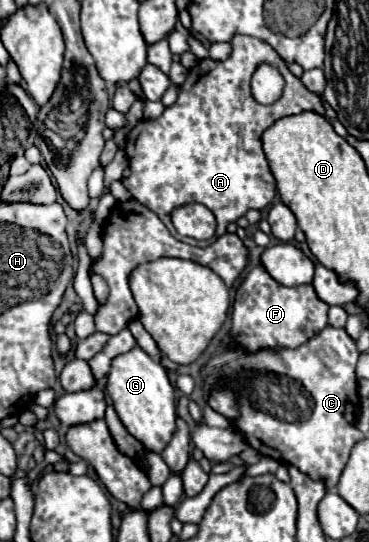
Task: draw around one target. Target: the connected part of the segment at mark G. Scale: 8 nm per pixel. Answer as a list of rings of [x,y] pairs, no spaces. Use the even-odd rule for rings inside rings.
[[[139,346],[113,358],[111,372],[107,376],[107,392],[113,400],[113,406],[131,436],[135,436],[145,450],[161,454],[167,442],[175,432],[175,396],[169,382],[167,370],[157,364],[149,354]]]

